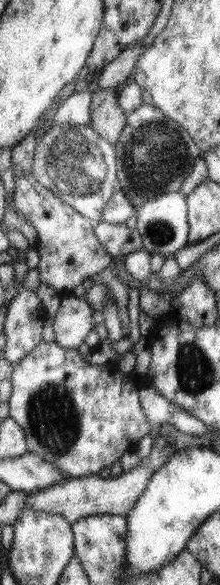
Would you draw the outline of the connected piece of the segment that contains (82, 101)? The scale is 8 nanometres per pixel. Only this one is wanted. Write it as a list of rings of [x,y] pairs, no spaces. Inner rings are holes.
[[[74,91],[61,105],[53,117],[53,124],[69,123],[71,126],[84,126],[90,122],[90,105],[93,91]]]

